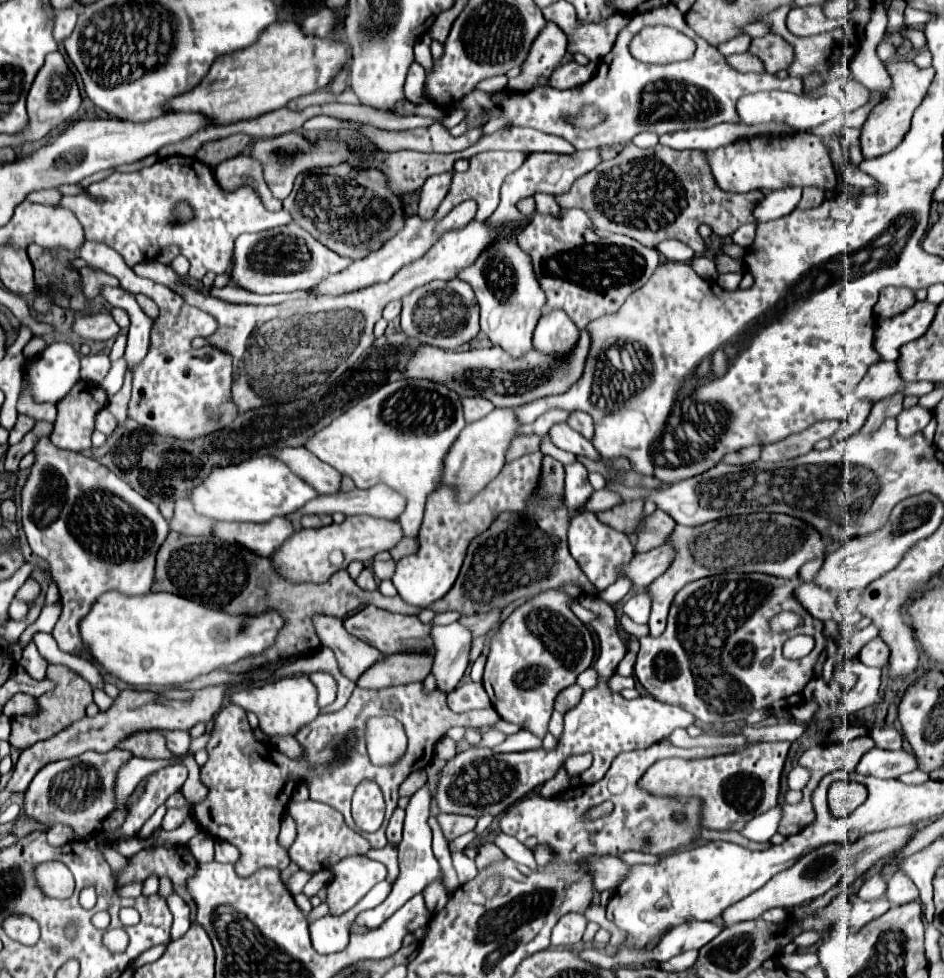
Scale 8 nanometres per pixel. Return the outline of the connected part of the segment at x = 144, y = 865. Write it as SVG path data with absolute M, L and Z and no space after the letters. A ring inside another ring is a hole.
M186 845L178 847L158 847L158 849L142 849L134 857L128 859L128 865L116 873L118 885L128 885L134 881L144 881L150 875L168 877L174 885L174 893L180 895L190 907L190 919L194 923L194 901L186 893L186 879L194 875L196 859Z

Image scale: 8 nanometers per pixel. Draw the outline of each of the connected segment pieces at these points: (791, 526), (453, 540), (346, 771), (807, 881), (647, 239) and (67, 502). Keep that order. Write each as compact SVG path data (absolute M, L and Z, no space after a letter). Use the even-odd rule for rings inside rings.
M750 513L750 515L734 515L734 517L724 517L718 521L710 521L706 525L700 527L676 527L676 531L670 535L668 539L676 549L678 555L674 559L674 563L670 565L670 569L660 575L650 587L648 593L652 595L652 613L648 619L648 627L650 627L650 635L660 635L666 627L668 609L670 603L674 599L674 595L690 581L694 579L702 579L702 577L710 577L714 573L724 573L724 571L736 571L736 573L766 573L766 575L774 575L774 577L782 577L782 579L794 579L798 577L800 567L814 559L824 555L824 539L804 521L798 521L794 517L786 517L786 515L774 515L774 513Z
M532 453L532 455L522 455L520 459L508 463L502 467L496 479L492 479L470 503L460 505L454 499L452 489L440 487L436 493L430 493L426 501L426 513L424 521L418 531L418 549L416 553L402 557L396 565L396 573L392 577L392 583L398 589L398 595L418 607L428 607L430 603L442 599L450 587L454 585L458 571L464 563L466 549L474 537L484 533L492 521L504 513L522 513L532 499L536 499L536 489L538 489L538 479L542 473L542 453Z
M422 681L410 685L386 687L380 691L356 687L344 709L330 715L318 715L310 725L304 725L296 733L296 739L302 745L304 755L298 759L290 759L284 753L270 749L268 745L262 745L258 739L254 739L254 733L248 721L244 719L242 707L226 705L214 717L214 735L206 745L208 761L200 767L200 781L210 791L200 803L192 805L192 813L196 823L202 827L202 831L206 831L214 839L232 843L240 851L240 857L236 861L236 873L240 877L248 877L260 867L276 867L284 871L290 865L290 857L288 851L278 843L278 833L280 833L282 813L290 803L294 789L306 783L310 791L310 799L332 805L344 815L346 825L358 829L350 815L350 799L356 785L364 779L370 779L376 781L384 793L386 821L376 833L362 833L362 837L368 839L372 849L382 849L388 843L384 831L388 825L388 817L396 809L400 783L412 771L424 769L432 761L434 745L444 737L444 733L458 725L466 725L466 727L494 725L498 719L500 715L494 709L456 715L446 705L446 693L442 693L440 689L424 693ZM382 715L396 717L404 725L408 735L406 755L402 757L402 761L398 761L398 765L392 767L372 765L366 753L366 741L364 741L366 721L370 717L382 717Z
M898 827L898 829L886 829L882 833L866 835L866 837L858 839L854 845L824 845L824 847L808 853L806 857L802 857L790 869L778 873L762 889L758 889L758 893L750 893L750 897L744 897L742 901L726 907L726 911L722 913L722 925L734 925L740 921L758 919L766 909L772 909L778 905L798 907L802 903L808 903L808 901L816 899L818 895L824 895L834 885L838 885L844 875L860 877L882 857L888 857L894 851L900 851L908 843L908 837L912 831L914 831L914 827Z
M626 145L616 157L618 161L602 161L602 173L600 169L594 169L586 175L582 175L570 189L570 193L558 195L556 201L560 207L580 207L584 209L590 219L594 221L594 227L598 231L612 231L628 235L636 241L640 241L646 247L656 247L664 239L678 239L686 245L696 243L696 231L702 223L710 223L712 231L720 237L732 235L740 225L754 223L752 209L758 201L762 201L762 191L748 191L748 193L728 193L722 191L716 185L716 179L710 171L708 159L704 151L676 151L670 147L656 145L654 149L640 149L636 145Z
M44 435L34 443L34 463L22 497L22 525L32 551L48 563L62 597L62 615L52 631L66 653L86 651L78 623L98 595L116 589L124 595L144 595L154 581L154 559L168 535L168 523L158 507L136 493L96 459L58 449Z

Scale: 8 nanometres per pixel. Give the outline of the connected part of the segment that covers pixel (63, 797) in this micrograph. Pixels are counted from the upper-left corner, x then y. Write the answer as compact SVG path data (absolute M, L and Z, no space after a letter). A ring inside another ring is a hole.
M112 749L108 753L86 751L68 761L56 761L42 767L24 791L24 811L44 825L68 825L76 839L88 839L102 831L102 821L116 809L116 775L118 769L132 759L130 751Z

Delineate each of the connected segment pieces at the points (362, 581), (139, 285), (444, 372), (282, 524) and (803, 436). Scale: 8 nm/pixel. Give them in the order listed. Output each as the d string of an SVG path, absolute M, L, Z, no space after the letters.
M364 569L364 571L358 575L356 585L358 585L360 589L364 589L364 591L376 591L376 589L378 589L378 585L376 585L376 581L374 581L374 573L372 573L370 569Z
M86 241L80 249L80 257L88 265L94 265L118 277L124 289L148 295L160 309L152 325L148 353L132 369L132 397L128 403L128 417L158 435L188 441L210 435L230 425L238 417L238 407L234 405L230 395L232 357L230 353L220 351L210 343L198 349L192 347L192 341L196 337L208 339L216 333L216 319L202 309L188 305L178 293L166 289L164 285L138 277L108 245Z
M586 329L580 335L576 349L564 359L552 359L538 351L530 351L522 361L514 361L508 353L502 353L498 347L490 349L470 349L470 351L444 351L432 345L418 345L410 351L410 359L402 371L406 379L430 379L446 385L460 397L484 397L496 407L520 407L530 401L536 401L546 395L566 391L572 381L578 381L584 369L584 361L590 349L590 339Z
M274 517L266 523L214 523L212 535L226 541L238 543L252 553L270 557L286 537L294 533L292 523L286 517Z
M832 419L832 421L820 421L814 423L812 427L804 429L802 433L794 433L778 443L770 443L762 447L762 461L784 461L790 457L798 457L804 455L808 451L812 451L812 445L824 437L832 437L840 427L840 421Z

